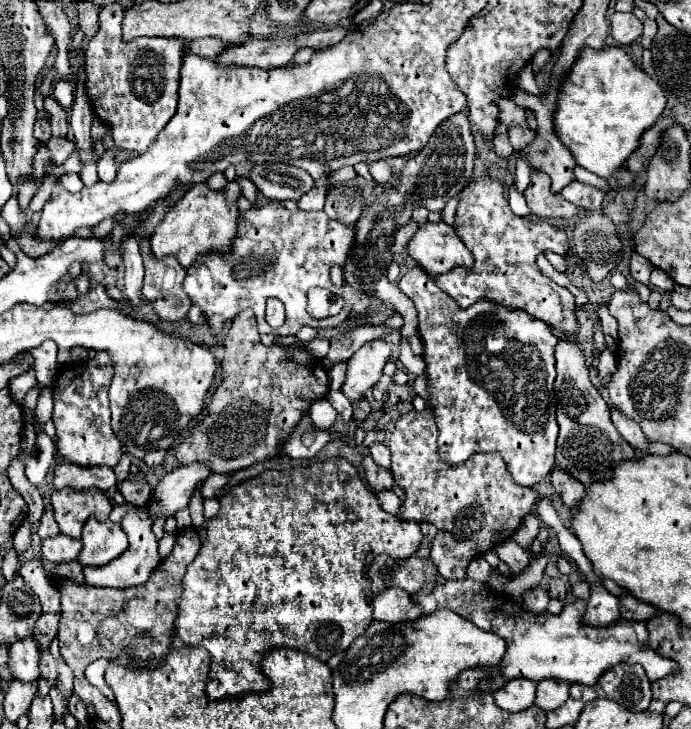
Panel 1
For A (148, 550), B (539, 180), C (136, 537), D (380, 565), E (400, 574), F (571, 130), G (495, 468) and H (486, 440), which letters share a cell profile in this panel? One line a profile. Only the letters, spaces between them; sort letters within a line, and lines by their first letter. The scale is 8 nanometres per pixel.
A C
B
D E
F
G
H

